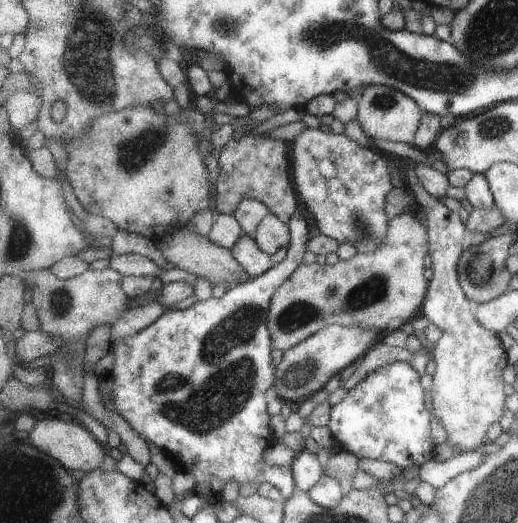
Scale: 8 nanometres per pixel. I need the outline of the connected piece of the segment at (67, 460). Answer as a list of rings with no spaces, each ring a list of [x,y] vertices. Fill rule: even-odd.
[[[56,416],[51,419],[48,417],[48,419],[38,420],[36,427],[32,429],[27,438],[34,447],[52,455],[54,459],[57,459],[75,474],[76,471],[87,474],[89,471],[100,468],[104,456],[106,456],[102,450],[104,448],[102,444],[86,429],[84,422],[78,420],[64,421],[64,419],[58,419]]]

